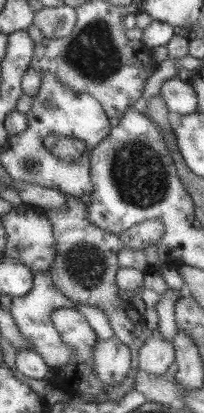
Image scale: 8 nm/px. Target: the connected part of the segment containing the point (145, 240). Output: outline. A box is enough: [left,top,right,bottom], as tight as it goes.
[44,195,164,394]

